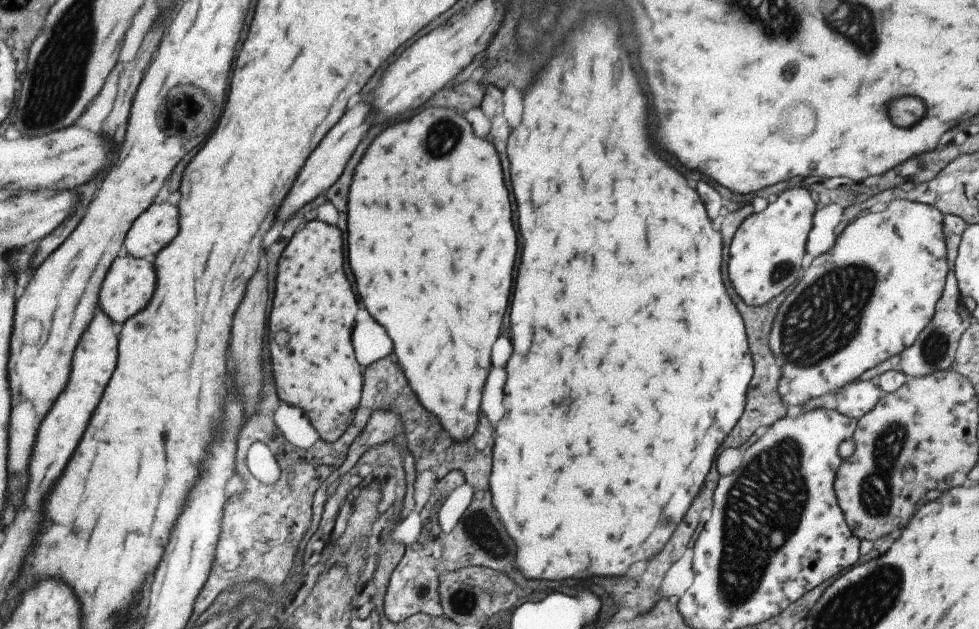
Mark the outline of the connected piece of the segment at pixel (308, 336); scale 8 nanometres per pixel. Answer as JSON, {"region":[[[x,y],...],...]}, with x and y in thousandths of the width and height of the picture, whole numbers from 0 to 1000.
{"region":[[[323,347],[303,366],[283,413],[279,477],[275,490],[275,566],[282,628],[286,641],[305,647],[322,682],[325,696],[342,703],[352,687],[368,634],[367,579],[359,556],[359,518],[365,493],[363,471],[350,436],[350,378],[342,358]]]}

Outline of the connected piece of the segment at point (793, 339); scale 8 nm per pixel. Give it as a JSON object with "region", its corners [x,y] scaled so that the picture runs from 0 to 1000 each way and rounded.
{"region":[[[912,318],[904,328],[904,334],[896,340],[877,343],[871,356],[858,366],[853,388],[845,401],[831,410],[819,431],[815,447],[803,463],[802,477],[796,485],[784,531],[785,556],[791,563],[791,569],[800,572],[800,580],[797,583],[799,596],[796,599],[793,618],[803,645],[810,645],[810,642],[818,645],[825,636],[837,633],[839,626],[859,617],[863,609],[875,603],[887,585],[906,572],[912,563],[918,563],[935,541],[939,526],[946,518],[954,498],[955,482],[963,464],[968,431],[962,347],[963,342],[953,329],[927,318]]]}

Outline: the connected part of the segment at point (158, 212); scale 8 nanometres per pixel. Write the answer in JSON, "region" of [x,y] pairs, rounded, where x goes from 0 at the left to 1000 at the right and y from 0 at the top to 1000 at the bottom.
{"region":[[[154,324],[150,337],[146,337],[138,356],[134,356],[126,394],[130,404],[138,410],[146,410],[150,417],[156,413],[158,401],[166,394],[181,369],[181,334],[175,324]]]}

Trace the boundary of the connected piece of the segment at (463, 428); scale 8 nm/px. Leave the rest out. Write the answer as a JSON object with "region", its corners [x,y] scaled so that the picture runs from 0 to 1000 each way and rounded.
{"region":[[[434,172],[422,181],[418,191],[399,197],[391,203],[371,242],[367,261],[361,270],[361,283],[356,293],[356,318],[354,318],[354,413],[363,442],[363,461],[371,486],[377,493],[379,506],[391,518],[395,534],[401,544],[401,556],[406,563],[406,576],[420,614],[426,623],[428,639],[438,649],[440,658],[446,661],[450,677],[464,701],[475,701],[485,687],[489,633],[495,598],[499,591],[499,556],[512,525],[512,506],[520,480],[522,442],[528,404],[528,382],[522,353],[522,324],[514,296],[510,251],[504,229],[497,219],[487,219],[481,207],[481,197],[473,181],[458,172]]]}

